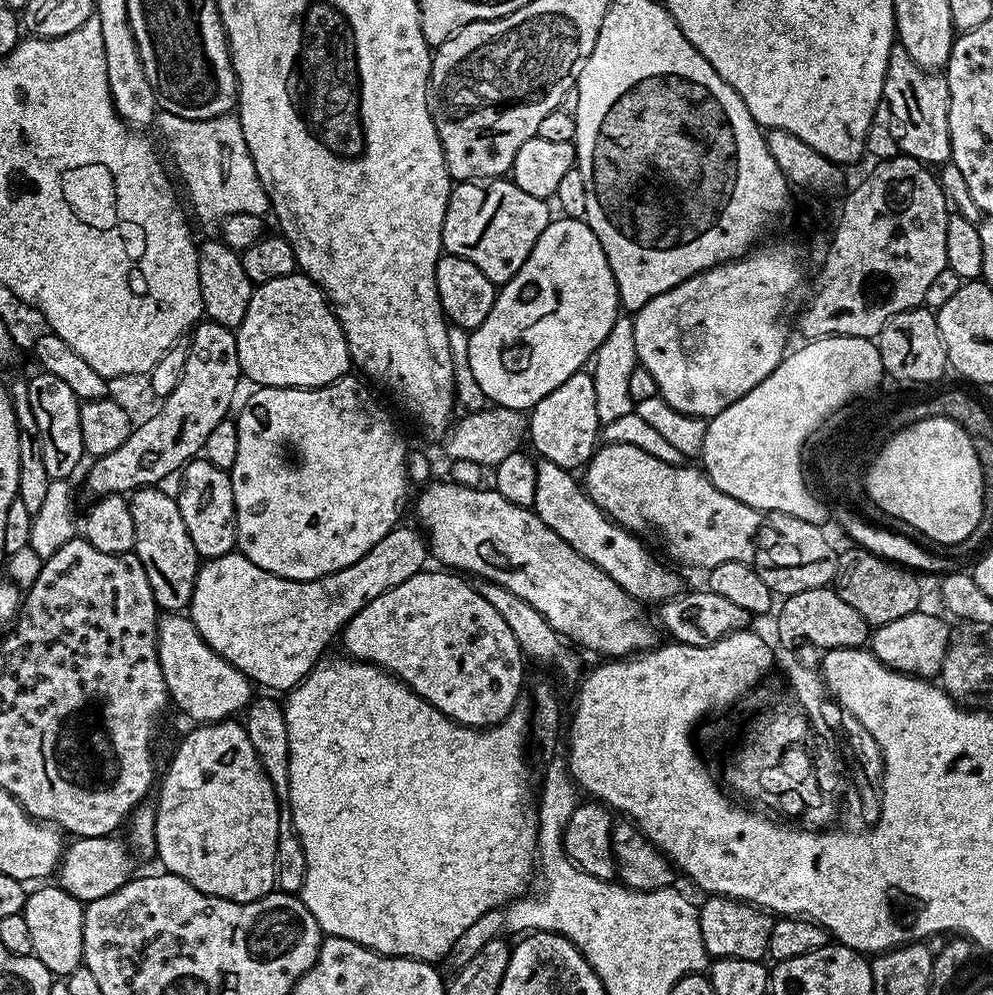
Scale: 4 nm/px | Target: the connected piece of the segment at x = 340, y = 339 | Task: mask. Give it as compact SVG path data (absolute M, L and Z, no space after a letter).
M293 274L286 278L270 278L270 282L253 287L246 318L235 329L238 362L241 373L253 380L253 385L265 388L324 388L335 384L350 368L348 343L336 316L332 313L324 291L309 276Z

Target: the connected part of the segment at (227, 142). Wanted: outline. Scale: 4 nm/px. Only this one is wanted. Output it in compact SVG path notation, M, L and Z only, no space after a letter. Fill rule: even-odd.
M161 111L158 126L159 124L160 132L172 151L172 160L184 179L183 187L188 197L198 206L198 217L201 221L220 222L224 217L234 214L264 216L269 211L268 195L254 170L246 138L242 138L239 115L191 120Z

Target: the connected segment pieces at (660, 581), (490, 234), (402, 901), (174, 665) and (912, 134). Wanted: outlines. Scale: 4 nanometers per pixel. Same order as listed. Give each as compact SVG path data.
M543 458L537 459L535 466L537 480L532 508L538 514L538 518L542 518L542 522L546 522L546 526L550 526L550 530L554 530L554 534L558 534L558 538L562 538L562 542L570 542L570 546L574 546L574 550L578 550L578 554L582 554L582 558L594 562L598 566L598 570L606 570L606 574L610 574L610 578L614 578L614 582L618 582L618 586L622 586L622 590L627 592L633 601L639 602L641 605L659 606L685 591L686 585L684 585L683 578L658 564L655 558L640 545L641 537L639 535L629 532L627 528L617 524L615 520L611 520L589 498L581 481L574 480L573 476L575 475L569 469L562 468Z
M497 178L487 182L460 182L455 185L446 206L446 218L442 222L442 248L449 256L466 258L474 262L486 278L497 286L502 286L518 270L522 262L530 258L534 242L550 223L548 200L534 198L526 194L508 178Z
M324 658L324 659L321 659L321 661L320 661L320 663L319 663L319 664L317 664L317 665L316 665L316 667L315 667L315 668L313 668L313 669L312 669L312 671L311 671L311 672L309 672L309 673L308 673L308 675L307 675L307 676L305 676L305 677L304 677L304 679L303 679L303 680L301 680L301 681L300 681L300 683L299 683L299 684L297 684L297 685L296 685L296 687L295 687L295 688L293 688L293 689L291 689L291 691L289 691L289 692L288 692L288 693L287 693L287 696L286 696L286 703L285 703L285 704L284 704L284 713L285 713L285 714L286 714L286 730L287 730L287 731L288 731L288 741L289 741L289 742L290 742L290 778L289 778L289 779L288 779L288 795L287 795L287 797L286 797L286 804L287 804L287 807L289 807L289 808L291 808L291 809L292 809L292 825L294 825L294 826L295 826L295 828L296 828L296 834L297 834L297 836L299 836L299 838L300 838L300 845L301 845L301 846L302 846L302 850L303 850L303 851L304 851L304 853L305 853L305 854L306 854L306 882L305 882L305 883L304 883L304 885L303 885L303 886L302 886L302 890L301 890L301 891L300 891L300 892L299 892L299 893L298 893L298 895L299 895L299 898L300 898L300 901L302 901L302 903L304 903L304 905L305 905L305 906L306 906L306 910L310 910L310 914L314 914L314 918L315 918L315 919L316 919L316 921L317 921L317 922L318 922L318 926L319 926L319 927L320 927L320 931L321 931L321 933L323 933L323 935L324 935L324 936L337 936L337 937L338 937L338 938L350 938L350 942L358 942L358 946L366 946L366 947L367 947L367 948L369 948L369 949L370 949L370 950L374 950L374 951L375 951L375 952L378 952L378 953L380 953L380 955L381 955L381 956L405 956L405 957L406 957L406 958L410 958L410 959L411 959L411 960L427 960L427 961L429 961L429 962L440 962L440 959L442 959L442 958L443 958L443 956L444 956L444 955L446 955L446 954L447 954L447 952L448 952L448 951L450 951L450 950L451 950L451 948L452 948L452 947L454 947L454 946L455 946L455 944L456 944L456 943L458 943L458 942L459 942L459 940L460 940L460 939L462 939L462 938L463 938L463 936L464 936L464 935L466 935L466 934L467 934L467 932L468 932L468 931L470 931L470 930L471 930L471 928L472 928L472 927L474 927L474 926L475 926L475 924L476 924L476 923L478 923L478 922L479 922L479 920L480 920L480 919L482 919L482 918L483 918L483 916L484 916L484 915L486 915L486 914L487 914L487 912L488 912L488 911L490 911L490 910L491 910L491 908L496 908L496 907L498 907L498 908L497 908L497 909L499 909L499 908L500 908L500 907L501 907L501 905L503 905L503 904L504 904L504 903L505 903L505 901L508 901L508 902L511 902L511 901L513 901L513 900L515 900L515 899L517 899L517 898L519 898L519 897L521 897L521 896L523 896L523 895L525 895L525 893L527 893L527 892L528 892L528 891L529 891L529 888L530 888L530 885L531 885L531 884L532 884L532 883L533 883L533 880L534 880L534 869L535 869L535 868L536 868L536 813L535 813L535 811L534 811L534 804L533 804L533 801L532 801L532 800L531 800L531 799L530 799L530 800L529 800L529 801L528 801L528 760L527 760L527 758L526 758L526 757L524 757L524 744L525 744L525 748L526 748L526 737L527 737L527 736L528 736L528 735L529 735L529 732L530 732L530 712L529 712L529 709L528 709L528 708L527 708L527 707L524 707L524 708L523 708L523 706L517 706L517 707L515 707L515 708L513 708L513 709L512 709L512 713L511 713L511 714L510 714L510 715L509 715L509 716L507 716L507 718L506 718L506 719L505 719L505 720L503 720L503 721L502 721L502 722L501 722L501 724L493 724L493 725L492 725L492 727L491 727L491 728L467 728L467 726L465 726L465 725L464 725L464 724L460 724L460 723L458 723L458 722L457 722L457 720L452 720L452 719L451 719L451 718L449 718L449 716L447 716L447 715L446 715L446 714L442 714L442 710L438 710L438 709L437 709L437 708L435 708L435 707L434 707L434 706L430 706L430 702L426 702L426 701L425 701L425 700L424 700L424 699L423 699L423 698L421 698L421 696L420 696L420 695L419 695L419 694L418 694L418 693L417 693L417 692L414 692L414 691L412 691L412 689L411 689L411 688L409 688L409 687L408 687L408 685L406 685L406 684L401 684L401 683L400 683L400 681L399 681L399 680L397 680L397 679L396 679L396 677L395 677L395 676L393 676L393 675L391 675L391 674L389 674L389 673L387 673L387 672L385 672L385 671L383 671L383 670L381 670L381 669L379 669L379 668L377 668L377 667L376 667L376 665L375 665L375 664L373 664L373 663L371 663L371 662L365 662L365 661L363 661L363 660L354 660L354 659L351 659L351 658L343 658L343 659L344 659L344 660L328 660L328 659L329 659L329 658Z
M183 611L159 613L156 621L156 649L171 703L177 704L192 722L213 724L215 720L235 717L243 713L253 699L254 688L248 677L230 666L226 658L218 655L205 642L202 634L198 634L192 617Z
M899 46L893 47L888 56L884 75L883 103L890 106L892 119L900 129L896 133L896 143L903 155L919 160L925 166L948 164L952 158L950 142L950 86L947 75L939 71L928 72L920 68L910 54Z

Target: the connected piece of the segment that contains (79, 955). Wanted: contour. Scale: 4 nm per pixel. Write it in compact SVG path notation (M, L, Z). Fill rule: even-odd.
M53 886L53 888L40 888L37 890L37 892L34 892L34 890L28 892L28 900L24 904L22 915L24 915L26 918L27 928L30 929L30 939L34 941L34 946L32 947L32 955L39 958L39 960L42 962L42 966L46 966L51 970L53 977L66 978L71 974L71 972L77 972L77 970L79 970L79 968L81 968L84 963L84 910L85 905L83 903L75 900L71 894L67 893L66 890L59 886Z

